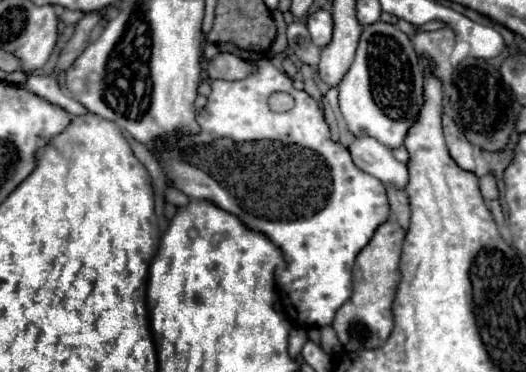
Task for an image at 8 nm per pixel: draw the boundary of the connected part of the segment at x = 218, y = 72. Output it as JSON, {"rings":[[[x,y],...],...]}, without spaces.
{"rings":[[[219,52],[207,64],[207,72],[213,80],[215,78],[219,78],[219,80],[241,80],[241,78],[249,76],[251,70],[253,70],[251,62],[239,58],[231,52]]]}

